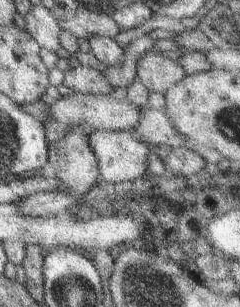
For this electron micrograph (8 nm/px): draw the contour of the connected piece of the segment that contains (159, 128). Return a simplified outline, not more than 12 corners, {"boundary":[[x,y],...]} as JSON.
{"boundary":[[140,105],[132,139],[147,148],[178,147],[180,133],[163,109]]}

